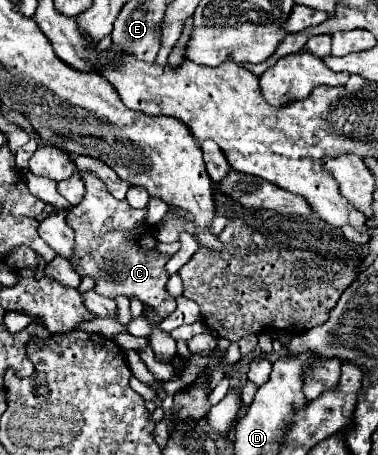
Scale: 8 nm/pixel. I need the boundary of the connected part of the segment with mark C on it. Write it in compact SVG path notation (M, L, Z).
M77 170L77 174L81 176L81 180L85 182L85 198L81 204L77 206L71 206L67 210L67 224L73 228L75 232L75 248L73 248L73 256L71 256L71 266L73 270L85 278L93 278L95 280L95 292L99 292L101 296L105 298L117 298L117 296L127 296L127 298L137 298L143 308L145 308L145 318L155 326L151 330L151 334L147 336L147 342L149 346L153 348L155 356L159 360L173 360L177 356L177 346L175 346L175 340L171 338L169 332L163 332L159 326L161 320L165 320L173 310L175 310L175 298L167 294L165 290L165 284L169 280L169 274L165 270L165 264L169 260L167 254L161 254L157 252L157 238L155 238L155 230L153 226L147 224L147 208L131 208L127 204L127 200L117 200L111 192L107 192L105 184L93 174L93 172L81 172Z

